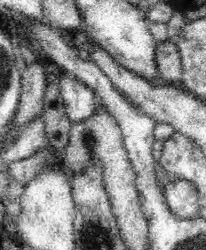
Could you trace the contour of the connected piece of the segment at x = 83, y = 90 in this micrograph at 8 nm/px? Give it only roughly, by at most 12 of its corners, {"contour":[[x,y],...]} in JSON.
{"contour":[[76,77],[57,85],[72,124],[97,112],[99,99]]}

